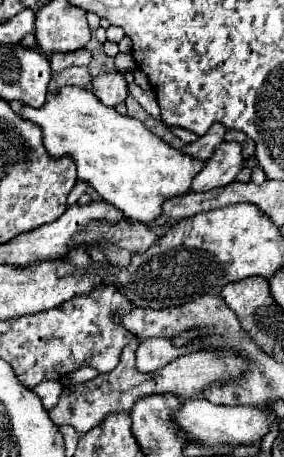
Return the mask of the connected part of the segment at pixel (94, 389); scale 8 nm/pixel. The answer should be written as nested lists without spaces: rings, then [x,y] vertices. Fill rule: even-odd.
[[[132,340],[124,352],[122,352],[122,360],[120,364],[108,372],[108,374],[98,374],[94,380],[82,382],[82,384],[70,384],[62,390],[58,404],[48,410],[50,420],[56,426],[72,426],[76,432],[84,434],[90,428],[94,428],[96,424],[100,424],[108,414],[112,412],[130,412],[134,402],[142,396],[150,396],[150,394],[164,394],[170,392],[174,394],[178,400],[188,400],[188,398],[198,398],[198,392],[202,392],[202,388],[208,388],[210,382],[214,380],[228,380],[230,376],[238,376],[248,368],[248,362],[238,356],[238,354],[230,354],[230,352],[192,352],[188,356],[180,356],[176,360],[172,360],[170,364],[166,364],[164,368],[150,372],[150,374],[142,374],[136,370],[136,348],[138,348],[140,340]]]

